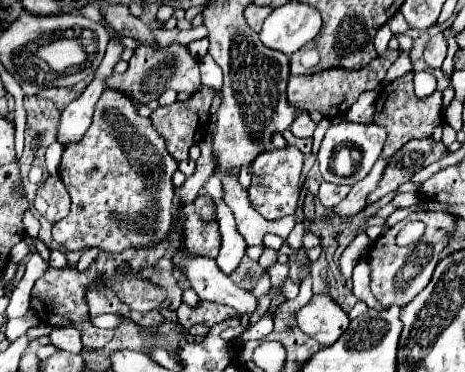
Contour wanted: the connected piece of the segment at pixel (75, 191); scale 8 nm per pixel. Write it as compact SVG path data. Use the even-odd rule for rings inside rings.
M105 90L101 94L101 98L97 100L97 106L95 106L95 114L93 114L93 124L89 128L89 132L83 136L83 140L79 144L73 144L73 146L67 146L65 152L63 152L63 158L61 158L61 164L59 164L59 176L71 196L71 212L65 220L53 224L53 240L63 246L65 250L69 252L77 252L77 250L83 250L83 248L91 248L91 246L97 246L105 252L123 252L125 248L129 246L147 246L147 244L157 244L161 240L167 238L167 232L171 228L171 220L173 220L173 184L171 184L171 176L175 172L175 160L167 154L167 148L165 148L165 140L161 138L161 134L157 134L157 130L153 128L151 120L143 118L137 114L135 106L129 102L129 98L125 98L121 92L117 90Z

